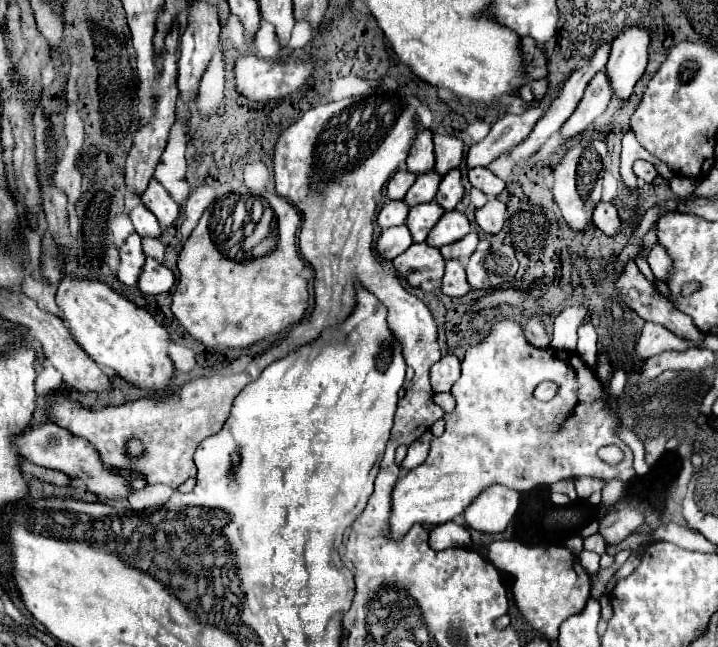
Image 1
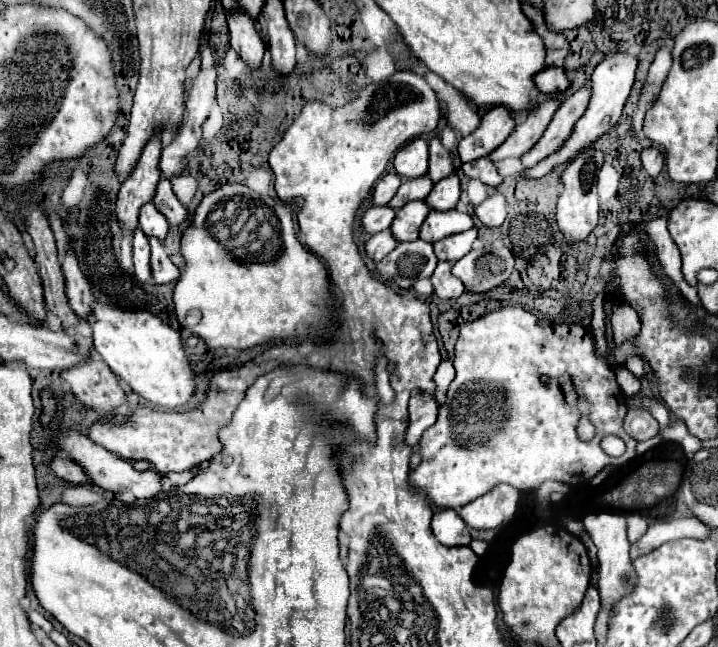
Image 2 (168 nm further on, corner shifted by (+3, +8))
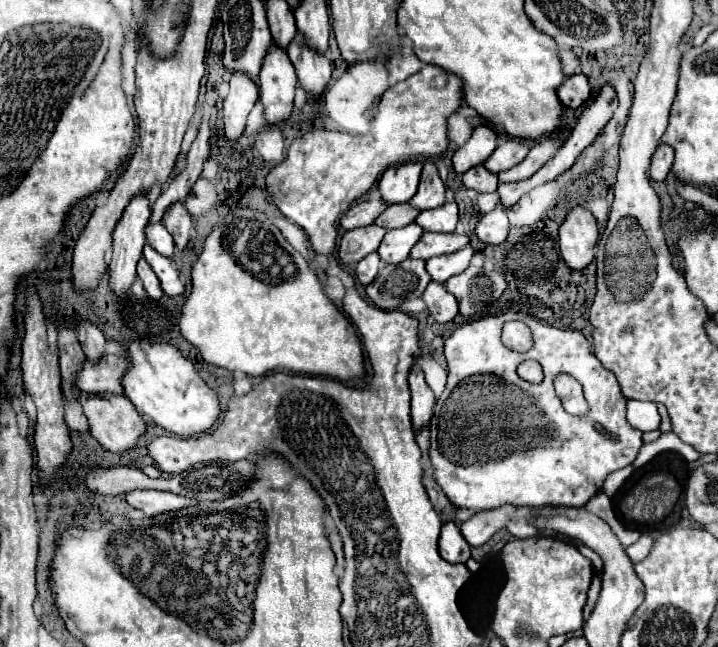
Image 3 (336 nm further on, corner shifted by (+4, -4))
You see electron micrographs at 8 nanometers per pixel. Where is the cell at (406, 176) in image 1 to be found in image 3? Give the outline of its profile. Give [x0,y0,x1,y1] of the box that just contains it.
[339,200,387,230]

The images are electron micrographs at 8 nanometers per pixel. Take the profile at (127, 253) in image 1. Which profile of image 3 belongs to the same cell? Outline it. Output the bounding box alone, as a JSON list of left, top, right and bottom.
[137,258,163,300]

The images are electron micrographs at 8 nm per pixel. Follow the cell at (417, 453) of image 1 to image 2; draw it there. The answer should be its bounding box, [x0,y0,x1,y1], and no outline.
[404,392,438,446]

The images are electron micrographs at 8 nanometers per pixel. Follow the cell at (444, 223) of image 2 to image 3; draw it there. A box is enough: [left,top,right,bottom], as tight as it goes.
[409,232,469,260]

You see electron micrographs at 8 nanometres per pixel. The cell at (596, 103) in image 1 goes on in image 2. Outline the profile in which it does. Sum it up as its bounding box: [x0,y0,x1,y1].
[522,86,590,168]

